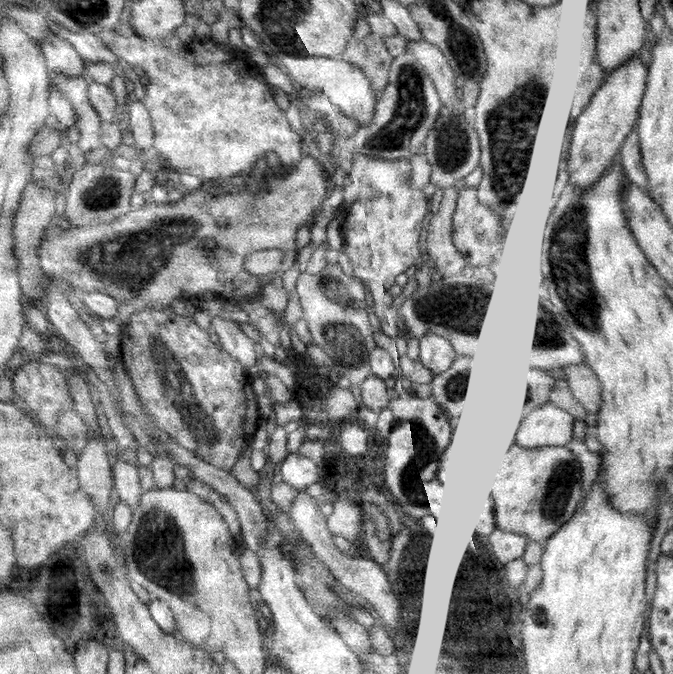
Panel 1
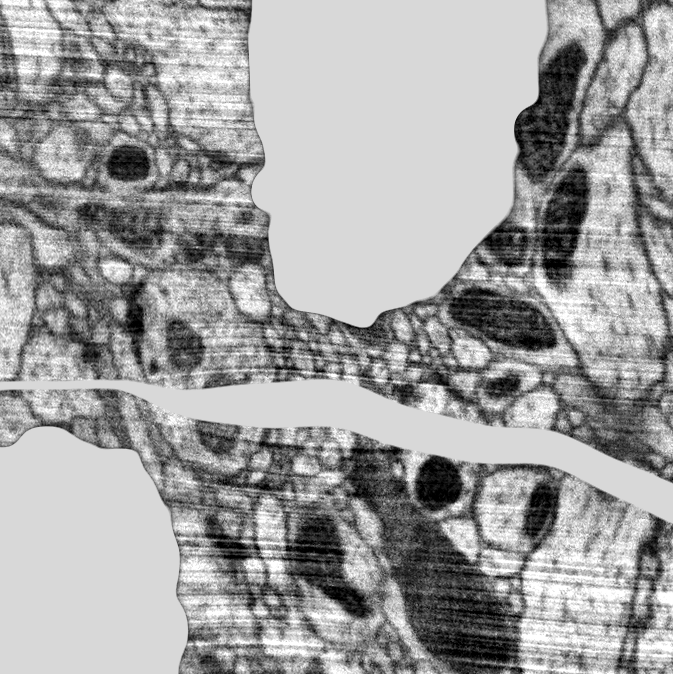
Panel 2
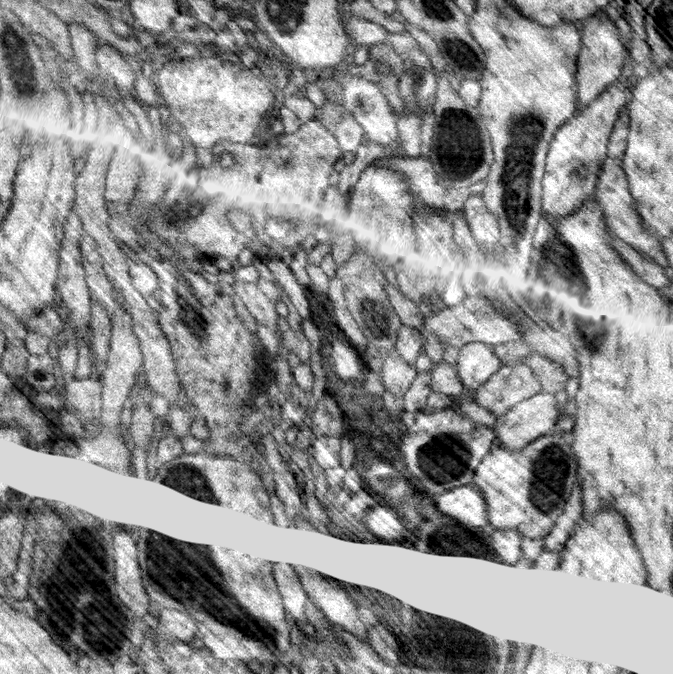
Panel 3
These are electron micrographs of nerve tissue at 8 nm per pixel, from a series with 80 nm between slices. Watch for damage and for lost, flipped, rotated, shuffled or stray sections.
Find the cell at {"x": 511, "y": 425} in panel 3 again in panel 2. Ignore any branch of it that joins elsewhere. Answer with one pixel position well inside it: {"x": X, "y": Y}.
{"x": 536, "y": 412}

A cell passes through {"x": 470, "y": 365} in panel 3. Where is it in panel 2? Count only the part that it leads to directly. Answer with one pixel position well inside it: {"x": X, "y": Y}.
{"x": 474, "y": 354}

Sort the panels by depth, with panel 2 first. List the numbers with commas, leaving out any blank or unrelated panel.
2, 1, 3

